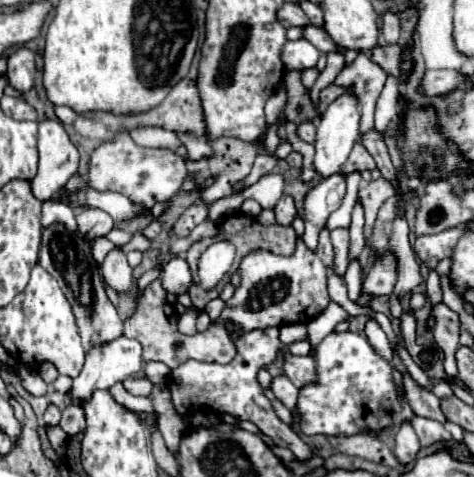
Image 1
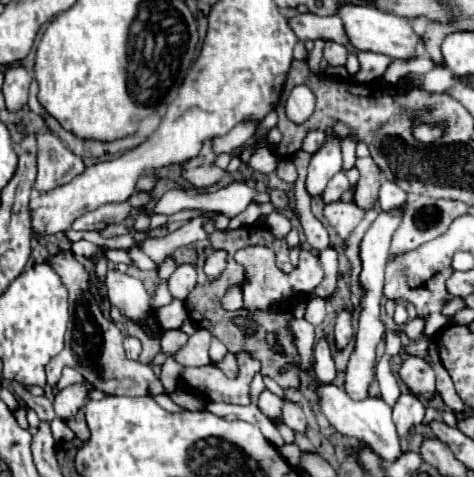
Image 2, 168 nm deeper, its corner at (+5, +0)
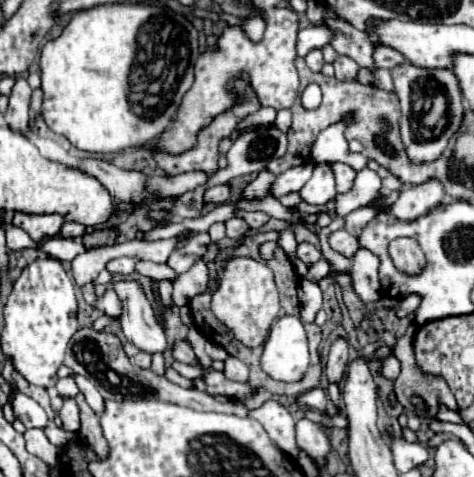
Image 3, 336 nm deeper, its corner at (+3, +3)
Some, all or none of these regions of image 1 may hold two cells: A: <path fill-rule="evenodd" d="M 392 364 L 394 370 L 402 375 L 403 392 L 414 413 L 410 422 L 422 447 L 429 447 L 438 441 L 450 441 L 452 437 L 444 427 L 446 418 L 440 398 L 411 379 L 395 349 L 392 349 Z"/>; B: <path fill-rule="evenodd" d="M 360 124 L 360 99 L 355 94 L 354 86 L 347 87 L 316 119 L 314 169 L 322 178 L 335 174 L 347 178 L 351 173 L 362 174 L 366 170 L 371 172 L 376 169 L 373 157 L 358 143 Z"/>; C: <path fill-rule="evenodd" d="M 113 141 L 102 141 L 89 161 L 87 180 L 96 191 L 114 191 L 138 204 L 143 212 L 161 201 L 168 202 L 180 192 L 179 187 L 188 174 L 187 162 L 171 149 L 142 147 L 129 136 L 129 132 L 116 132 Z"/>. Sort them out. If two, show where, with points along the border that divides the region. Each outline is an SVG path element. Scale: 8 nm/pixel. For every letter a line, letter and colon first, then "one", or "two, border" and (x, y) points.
A: two, border (413, 414), (432, 418), (443, 423)
B: two, border (357, 141), (337, 171), (338, 173)
C: one

